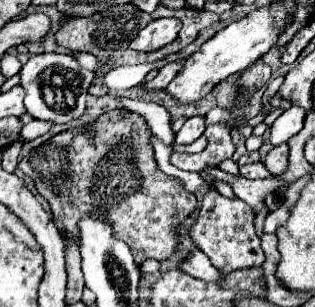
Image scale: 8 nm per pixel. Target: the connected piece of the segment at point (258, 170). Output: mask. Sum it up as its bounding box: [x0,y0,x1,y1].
[241,162,271,178]

